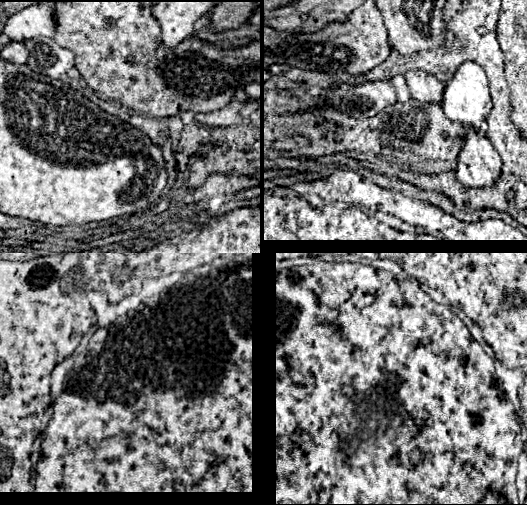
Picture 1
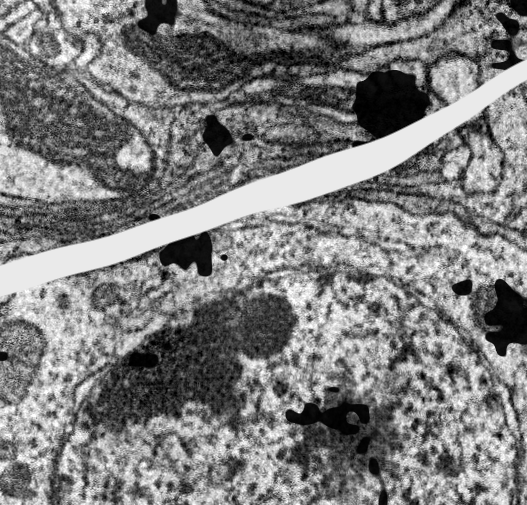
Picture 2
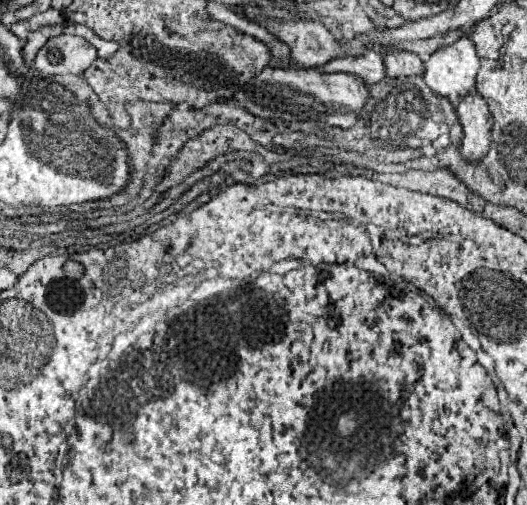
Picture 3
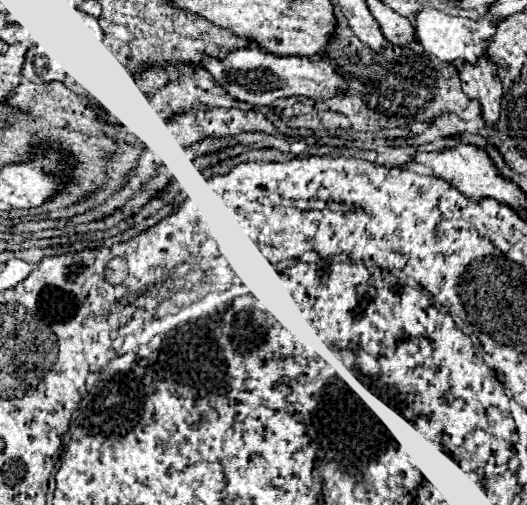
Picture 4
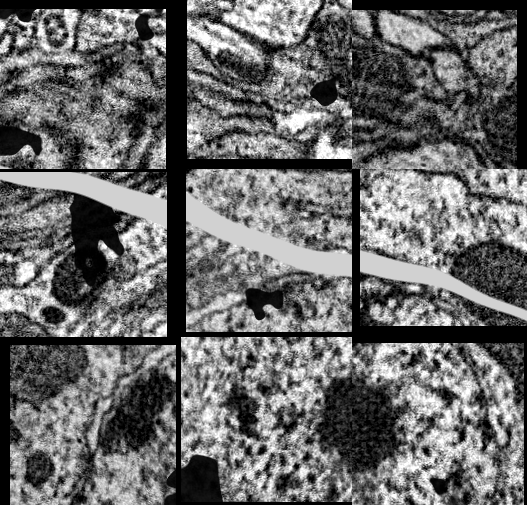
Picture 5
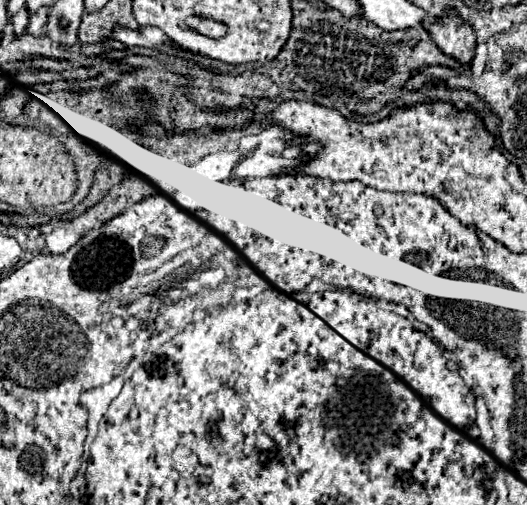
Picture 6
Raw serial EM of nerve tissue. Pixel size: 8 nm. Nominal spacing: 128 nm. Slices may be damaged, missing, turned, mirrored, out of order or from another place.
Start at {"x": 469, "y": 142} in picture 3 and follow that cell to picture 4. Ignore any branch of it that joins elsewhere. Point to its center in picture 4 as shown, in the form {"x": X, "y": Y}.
{"x": 480, "y": 82}

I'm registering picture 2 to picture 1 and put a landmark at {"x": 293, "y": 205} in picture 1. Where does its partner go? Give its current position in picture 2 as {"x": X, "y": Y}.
{"x": 298, "y": 230}

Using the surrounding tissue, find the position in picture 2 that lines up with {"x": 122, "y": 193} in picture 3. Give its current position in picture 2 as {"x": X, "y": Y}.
{"x": 118, "y": 182}

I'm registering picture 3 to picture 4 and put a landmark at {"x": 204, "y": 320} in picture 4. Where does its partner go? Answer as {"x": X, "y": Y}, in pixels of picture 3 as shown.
{"x": 219, "y": 307}

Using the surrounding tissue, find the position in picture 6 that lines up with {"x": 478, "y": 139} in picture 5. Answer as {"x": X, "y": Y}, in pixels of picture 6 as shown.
{"x": 484, "y": 137}

